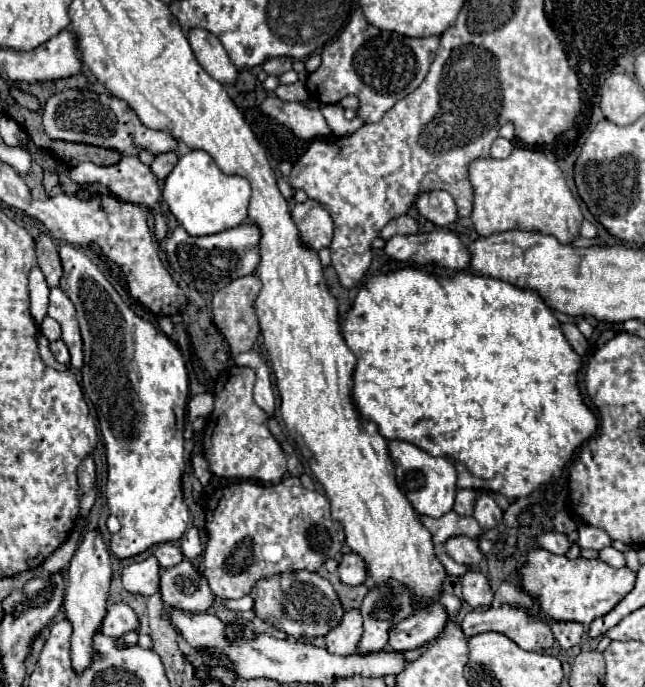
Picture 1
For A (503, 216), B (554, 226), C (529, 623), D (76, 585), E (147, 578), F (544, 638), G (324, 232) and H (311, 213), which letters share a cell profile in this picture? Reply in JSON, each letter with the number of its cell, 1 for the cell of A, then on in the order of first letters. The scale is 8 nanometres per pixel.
{"A":1,"B":1,"C":2,"D":3,"E":4,"F":2,"G":5,"H":5}

